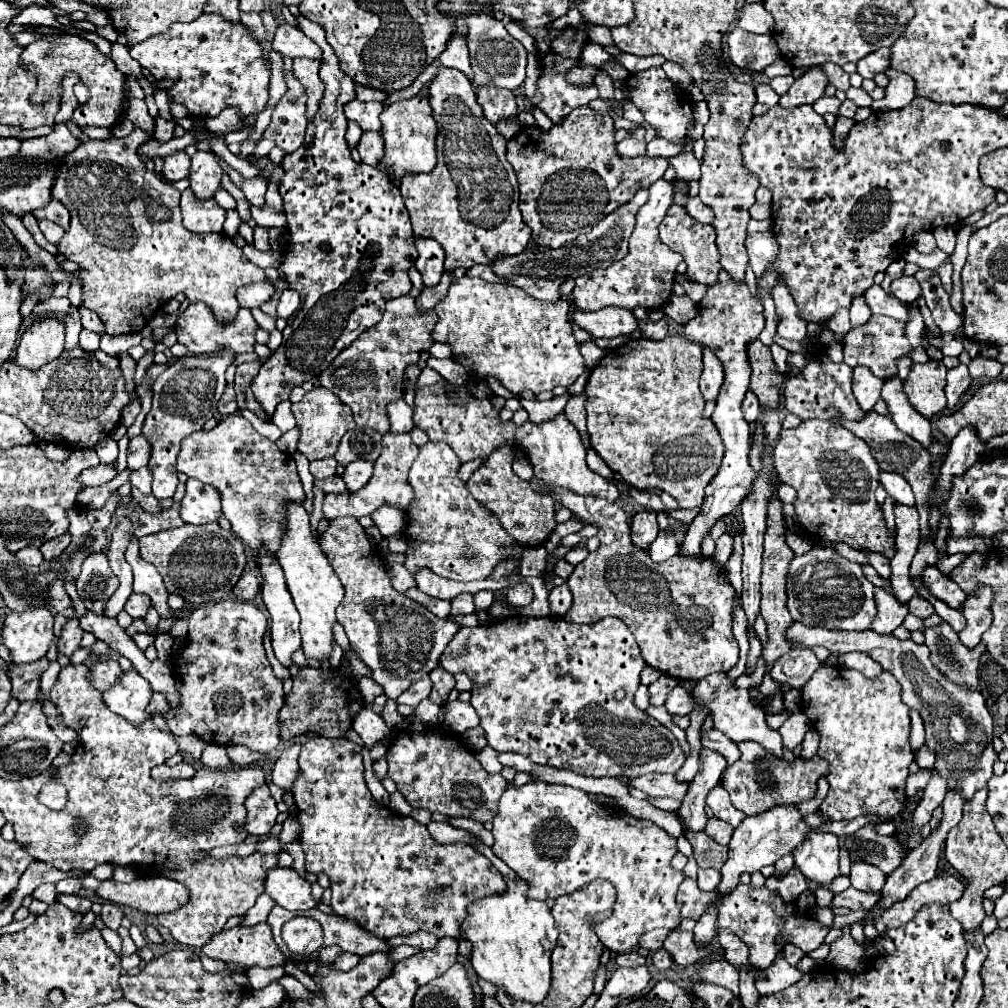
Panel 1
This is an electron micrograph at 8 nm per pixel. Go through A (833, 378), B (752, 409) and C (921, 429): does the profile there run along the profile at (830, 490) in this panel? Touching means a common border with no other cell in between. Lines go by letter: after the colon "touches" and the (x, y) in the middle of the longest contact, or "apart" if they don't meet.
A: touches (819, 418)
B: apart
C: apart

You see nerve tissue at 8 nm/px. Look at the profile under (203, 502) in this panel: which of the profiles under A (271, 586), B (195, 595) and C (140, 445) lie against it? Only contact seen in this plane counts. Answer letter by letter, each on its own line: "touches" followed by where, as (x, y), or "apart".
A: apart
B: touches (201, 524)
C: apart

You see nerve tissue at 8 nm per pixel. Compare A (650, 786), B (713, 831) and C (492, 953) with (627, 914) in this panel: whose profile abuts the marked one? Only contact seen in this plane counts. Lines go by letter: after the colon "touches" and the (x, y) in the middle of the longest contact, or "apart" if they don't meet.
A: apart
B: apart
C: touches (527, 890)

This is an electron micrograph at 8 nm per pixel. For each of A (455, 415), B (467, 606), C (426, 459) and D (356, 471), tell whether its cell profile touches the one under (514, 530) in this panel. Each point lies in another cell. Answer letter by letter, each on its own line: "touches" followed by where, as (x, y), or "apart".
A: touches (497, 448)
B: apart
C: touches (492, 515)
D: apart

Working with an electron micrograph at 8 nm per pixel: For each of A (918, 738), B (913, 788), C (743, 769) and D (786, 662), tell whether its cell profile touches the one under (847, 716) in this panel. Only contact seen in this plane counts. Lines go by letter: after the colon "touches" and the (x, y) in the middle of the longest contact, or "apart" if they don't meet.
A: touches (909, 733)
B: touches (905, 785)
C: touches (827, 764)
D: touches (810, 677)

